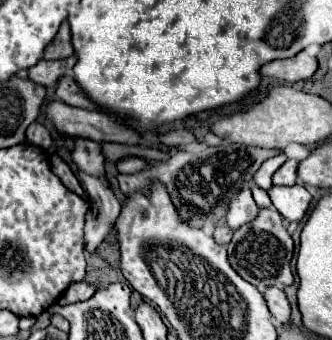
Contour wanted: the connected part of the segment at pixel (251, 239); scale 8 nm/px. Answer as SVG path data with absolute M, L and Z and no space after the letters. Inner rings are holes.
M274 207L260 209L258 217L242 225L228 243L228 259L232 267L236 267L236 271L240 271L240 275L244 275L244 279L248 279L248 283L258 287L260 291L272 285L284 289L286 285L294 283L290 271L292 253L294 253L294 241L284 227L284 217Z

